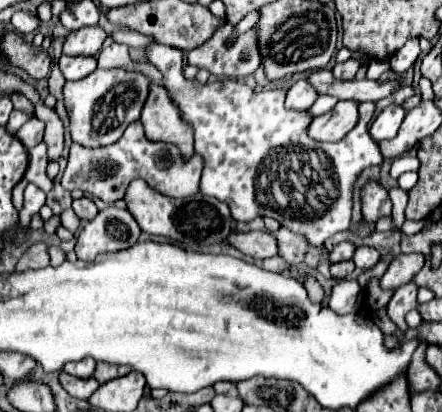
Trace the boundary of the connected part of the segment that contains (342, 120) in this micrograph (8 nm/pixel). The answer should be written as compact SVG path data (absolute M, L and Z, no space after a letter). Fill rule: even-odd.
M340 100L330 112L316 116L308 126L308 136L316 142L342 140L358 120L358 102Z

